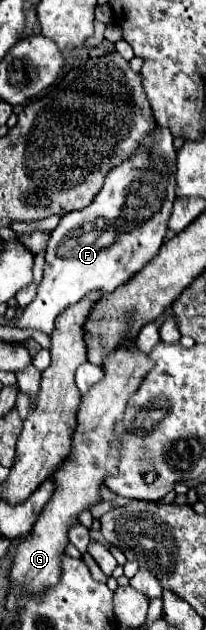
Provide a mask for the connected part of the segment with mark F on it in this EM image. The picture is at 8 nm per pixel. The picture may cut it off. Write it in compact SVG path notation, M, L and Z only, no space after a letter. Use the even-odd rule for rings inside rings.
M155 128L155 134L143 142L127 162L121 162L119 168L111 170L105 178L103 188L93 198L89 206L77 212L69 212L61 218L59 226L51 232L45 256L45 272L39 284L37 298L23 308L23 314L17 318L19 328L37 328L45 334L51 334L55 328L55 318L71 304L79 302L87 292L103 292L109 294L117 286L125 284L133 274L137 274L147 262L155 258L159 252L163 238L167 234L167 218L171 214L171 206L175 202L175 148L171 148L171 132L165 128ZM99 220L115 222L119 234L99 234Z

